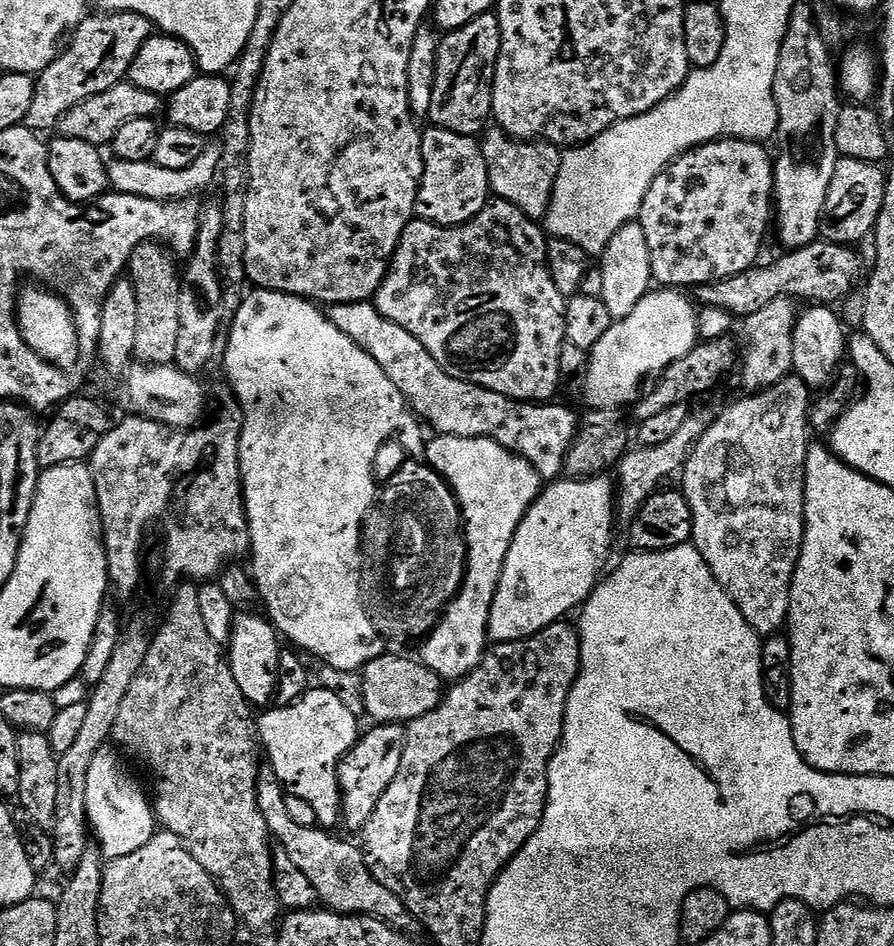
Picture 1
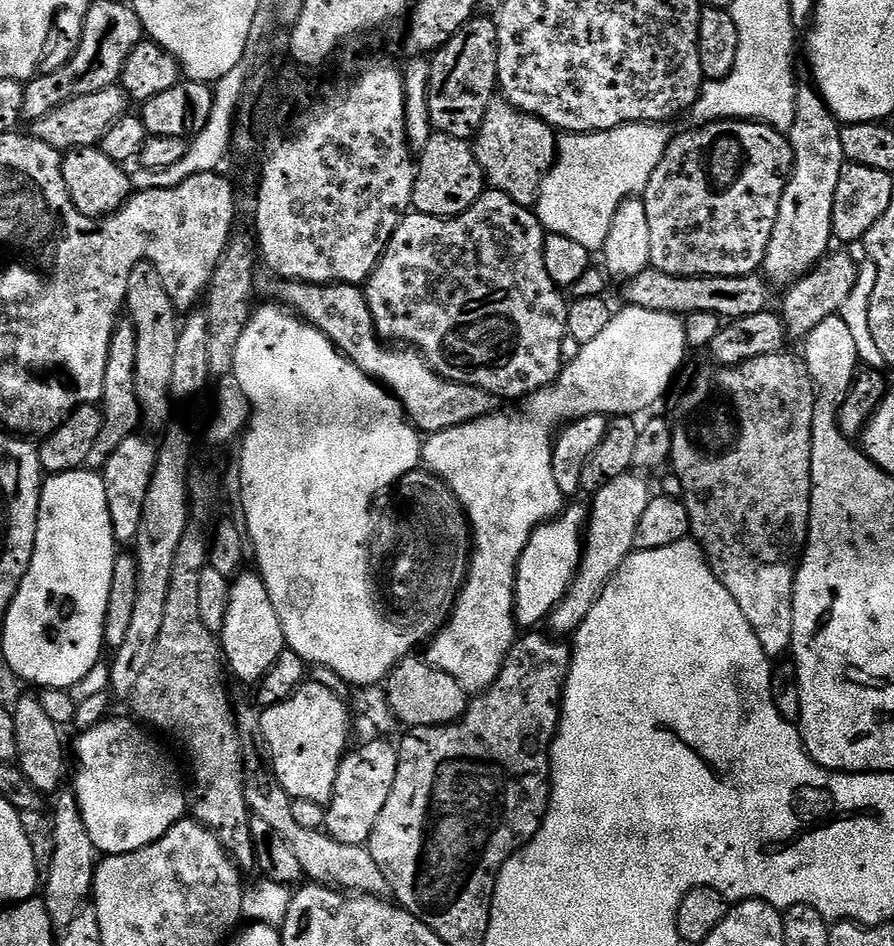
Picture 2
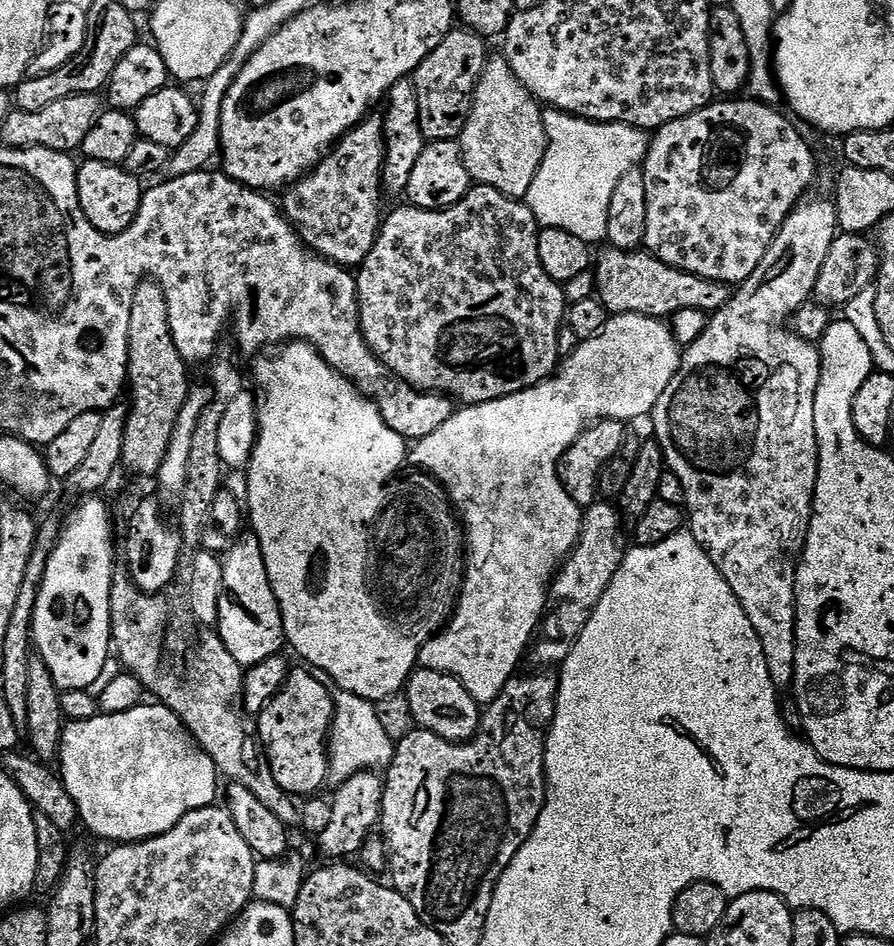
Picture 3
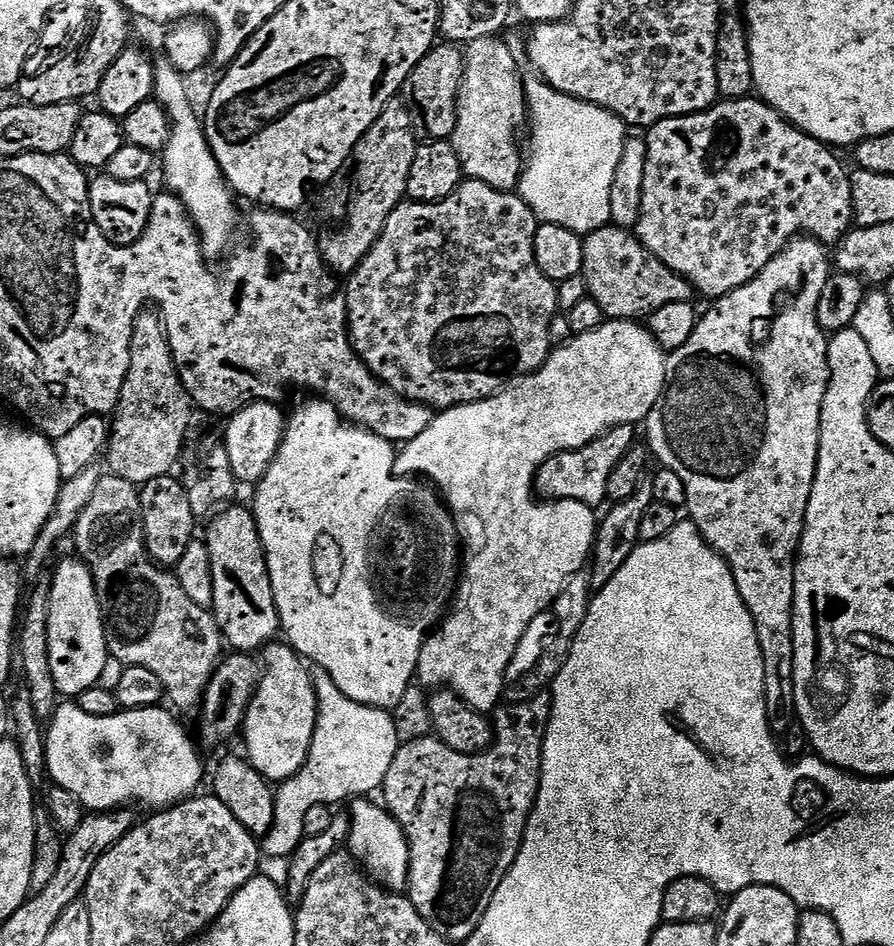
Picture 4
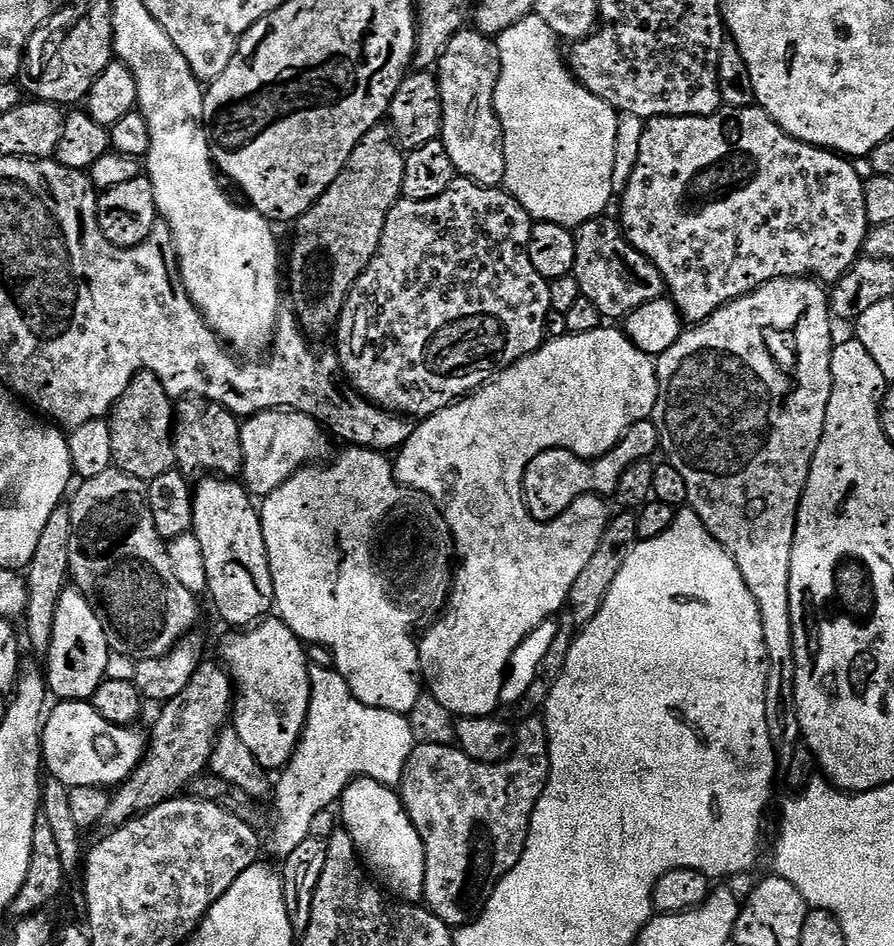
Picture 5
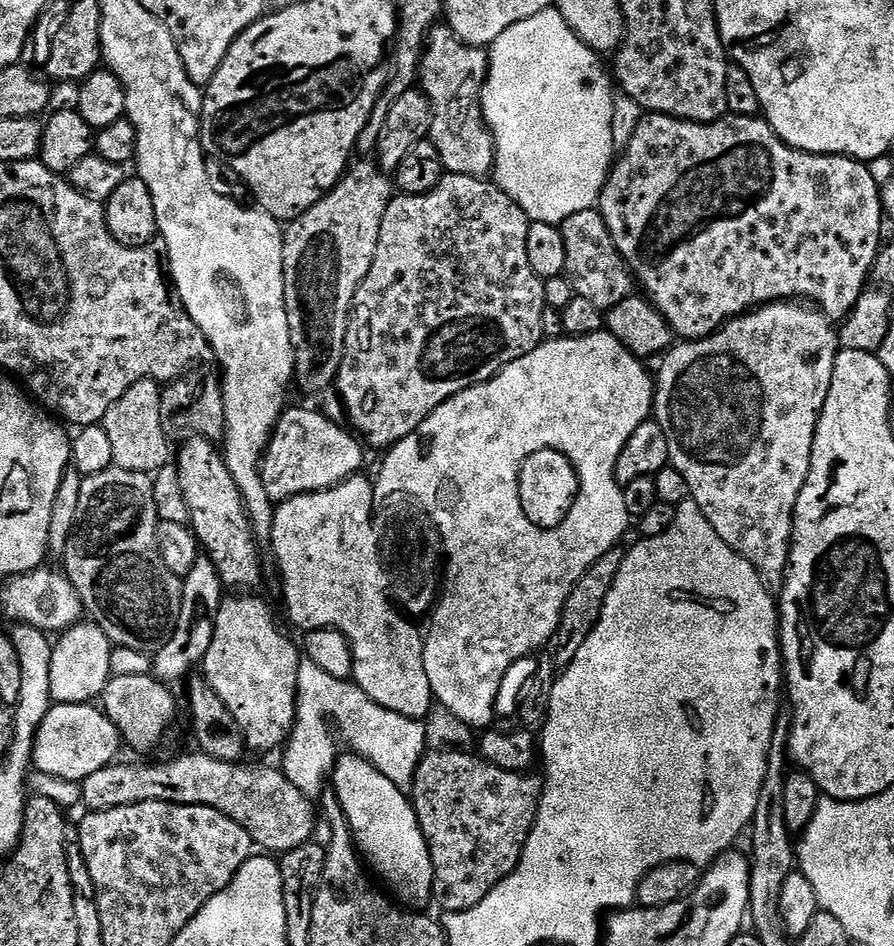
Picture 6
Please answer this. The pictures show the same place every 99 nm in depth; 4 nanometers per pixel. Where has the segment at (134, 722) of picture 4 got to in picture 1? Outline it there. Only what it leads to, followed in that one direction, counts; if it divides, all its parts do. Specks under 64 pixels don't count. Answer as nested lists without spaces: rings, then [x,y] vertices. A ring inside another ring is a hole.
[[[104,747],[94,754],[94,762],[90,762],[90,778],[86,778],[88,827],[105,861],[126,858],[126,854],[142,850],[142,846],[146,846],[146,842],[150,842],[150,838],[158,831],[153,801],[149,793],[148,796],[144,793],[143,786],[132,777],[123,758],[115,747]]]

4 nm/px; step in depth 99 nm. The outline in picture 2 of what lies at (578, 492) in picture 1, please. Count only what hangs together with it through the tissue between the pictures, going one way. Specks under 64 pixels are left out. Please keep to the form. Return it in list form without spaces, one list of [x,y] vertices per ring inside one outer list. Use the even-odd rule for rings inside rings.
[[[580,502],[569,503],[556,519],[536,527],[530,542],[526,542],[526,550],[522,550],[516,567],[516,623],[521,629],[532,630],[540,626],[540,623],[544,624],[551,617],[558,602],[562,602],[566,590],[576,577],[580,556],[584,552],[584,529],[588,527],[588,508],[576,503]]]

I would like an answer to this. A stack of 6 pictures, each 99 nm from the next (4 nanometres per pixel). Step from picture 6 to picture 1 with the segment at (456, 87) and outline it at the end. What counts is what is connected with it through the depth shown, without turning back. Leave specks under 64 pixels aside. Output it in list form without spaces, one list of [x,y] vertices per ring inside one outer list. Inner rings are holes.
[[[492,126],[483,133],[482,147],[484,157],[488,166],[488,183],[491,191],[497,197],[506,202],[510,202],[514,206],[518,206],[518,210],[525,212],[530,219],[540,222],[547,217],[548,207],[552,205],[552,195],[554,194],[554,186],[558,182],[558,174],[560,173],[561,149],[557,145],[547,142],[533,142],[530,140],[517,140],[508,135],[503,128]]]

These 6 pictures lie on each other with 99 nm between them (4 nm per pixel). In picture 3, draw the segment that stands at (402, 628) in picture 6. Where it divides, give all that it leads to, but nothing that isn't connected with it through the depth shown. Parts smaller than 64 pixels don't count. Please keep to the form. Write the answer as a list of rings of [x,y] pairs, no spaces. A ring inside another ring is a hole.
[[[289,342],[289,343],[287,343],[287,344],[285,344],[285,345],[283,345],[283,346],[280,346],[280,347],[277,347],[277,348],[276,348],[276,349],[275,349],[275,350],[272,350],[272,351],[269,351],[269,352],[268,352],[268,353],[267,353],[267,354],[264,354],[264,355],[261,355],[261,356],[260,356],[260,357],[259,357],[259,359],[257,359],[257,360],[260,360],[260,361],[258,361],[258,362],[257,362],[257,364],[256,364],[256,372],[257,372],[257,374],[258,374],[258,375],[260,375],[260,396],[259,396],[259,392],[258,392],[258,407],[257,407],[257,408],[256,408],[256,409],[255,409],[255,412],[254,412],[254,423],[255,423],[255,425],[256,425],[256,427],[257,427],[257,429],[258,429],[258,435],[257,435],[257,437],[256,437],[256,439],[255,439],[255,441],[254,441],[254,443],[253,443],[253,445],[252,445],[252,458],[251,458],[251,460],[249,460],[249,462],[248,462],[248,466],[247,466],[247,469],[246,469],[246,475],[248,475],[248,504],[247,504],[247,500],[246,500],[246,512],[247,512],[247,515],[248,515],[248,516],[249,516],[249,517],[250,517],[250,528],[251,528],[251,524],[252,524],[252,528],[251,528],[251,531],[252,531],[252,532],[253,532],[253,533],[254,533],[254,535],[255,535],[255,536],[256,536],[256,537],[257,537],[257,538],[258,538],[258,542],[259,542],[259,543],[260,543],[260,549],[261,549],[261,550],[262,550],[262,558],[263,558],[263,559],[264,559],[264,561],[265,561],[265,562],[266,562],[266,570],[267,570],[267,571],[268,571],[268,573],[269,573],[269,574],[270,574],[270,582],[271,582],[271,583],[272,583],[272,589],[273,589],[273,590],[274,590],[274,594],[275,594],[275,595],[276,595],[276,597],[277,597],[277,598],[278,598],[278,606],[279,606],[279,607],[280,607],[280,617],[281,617],[281,618],[282,618],[282,622],[283,622],[283,623],[284,623],[284,634],[285,634],[285,637],[286,637],[286,640],[287,640],[287,643],[288,643],[288,644],[289,644],[289,645],[290,645],[290,648],[291,648],[291,644],[292,644],[292,648],[293,648],[293,650],[294,650],[294,651],[296,651],[296,652],[297,652],[297,654],[298,654],[298,655],[300,655],[300,656],[301,656],[301,658],[302,658],[302,659],[304,659],[304,660],[305,660],[305,661],[304,661],[304,660],[301,660],[301,661],[303,661],[303,663],[304,663],[304,664],[305,664],[305,665],[308,665],[308,666],[314,666],[314,667],[317,667],[317,668],[318,668],[318,669],[319,669],[319,670],[324,670],[324,671],[325,671],[325,672],[326,672],[326,674],[328,674],[328,675],[329,675],[329,678],[330,678],[330,680],[331,680],[331,683],[332,683],[332,684],[333,684],[333,685],[335,685],[335,687],[336,687],[336,688],[337,688],[337,689],[340,689],[340,690],[342,690],[342,691],[346,691],[346,692],[349,692],[349,693],[350,693],[350,694],[352,694],[352,695],[357,695],[357,696],[358,696],[358,698],[360,698],[360,699],[364,699],[364,700],[368,700],[368,701],[371,701],[371,702],[379,702],[379,701],[381,701],[381,700],[385,700],[385,699],[386,699],[386,698],[390,698],[390,697],[391,697],[391,696],[394,696],[394,695],[397,695],[397,693],[399,693],[399,692],[400,692],[400,691],[401,691],[401,689],[403,689],[403,688],[404,688],[404,687],[405,687],[405,685],[407,685],[407,682],[408,682],[408,679],[410,679],[410,678],[411,678],[411,677],[412,677],[412,674],[413,674],[413,672],[415,672],[415,671],[416,671],[416,669],[417,669],[417,667],[418,667],[418,661],[419,661],[419,658],[420,658],[420,648],[421,648],[421,646],[422,646],[422,645],[424,645],[424,644],[425,644],[425,642],[426,642],[426,641],[428,641],[428,640],[431,640],[431,639],[432,639],[432,637],[433,637],[433,636],[435,636],[435,635],[436,635],[436,633],[437,633],[437,632],[439,632],[439,631],[441,631],[441,629],[443,629],[443,628],[444,628],[444,627],[445,627],[445,625],[447,625],[447,623],[448,623],[448,621],[449,621],[449,619],[450,619],[450,617],[451,617],[451,615],[452,615],[452,613],[453,613],[453,612],[455,612],[455,610],[456,610],[456,602],[457,602],[457,600],[459,600],[459,599],[460,599],[460,590],[461,590],[461,588],[463,588],[463,587],[464,587],[464,570],[465,570],[465,567],[466,567],[466,536],[465,536],[465,533],[464,533],[464,532],[463,532],[463,531],[462,531],[462,524],[461,524],[461,521],[460,521],[460,520],[459,520],[459,519],[458,519],[458,516],[457,516],[457,513],[456,513],[456,512],[455,512],[455,511],[454,511],[454,505],[453,505],[453,503],[452,503],[452,501],[451,501],[451,500],[449,500],[449,498],[448,498],[448,493],[447,493],[447,492],[445,492],[445,490],[444,490],[444,485],[443,485],[443,484],[441,484],[441,483],[440,483],[440,481],[439,481],[439,480],[437,480],[437,479],[436,479],[436,477],[434,477],[434,476],[430,476],[430,475],[427,475],[427,474],[416,474],[416,475],[420,475],[420,476],[395,476],[395,472],[396,472],[396,471],[398,471],[398,470],[399,470],[399,468],[400,468],[400,467],[402,467],[402,466],[403,466],[403,464],[404,464],[404,460],[405,460],[405,464],[406,464],[406,457],[407,457],[407,456],[408,456],[408,455],[409,455],[409,452],[410,452],[410,448],[409,448],[409,445],[408,445],[408,444],[407,444],[407,443],[406,443],[406,441],[404,441],[404,439],[403,439],[403,438],[401,438],[401,437],[400,437],[400,436],[399,436],[399,435],[398,435],[398,434],[394,434],[394,430],[390,430],[390,426],[386,426],[386,422],[385,422],[385,421],[384,421],[384,419],[383,419],[383,418],[382,418],[382,414],[381,414],[381,413],[380,413],[380,412],[379,412],[379,410],[377,410],[377,408],[376,408],[376,407],[375,407],[375,406],[373,406],[373,405],[372,405],[372,402],[371,402],[371,400],[368,400],[368,399],[367,399],[367,398],[366,398],[366,397],[365,397],[365,396],[363,396],[363,395],[361,395],[361,393],[360,393],[360,392],[359,392],[359,391],[357,391],[357,389],[356,389],[356,388],[355,388],[355,386],[353,386],[353,384],[352,384],[352,383],[350,383],[350,382],[349,382],[349,381],[348,381],[348,379],[346,379],[346,378],[345,378],[345,376],[343,376],[343,375],[342,375],[342,374],[338,374],[338,372],[337,372],[337,371],[336,371],[336,370],[334,370],[334,369],[333,369],[333,368],[332,368],[332,367],[330,367],[330,365],[329,365],[329,364],[328,364],[328,363],[326,363],[326,362],[325,362],[325,360],[323,360],[323,359],[322,359],[322,358],[321,358],[321,357],[320,357],[320,353],[319,353],[319,352],[317,352],[317,351],[316,351],[316,349],[315,349],[315,348],[313,348],[313,347],[312,347],[312,345],[310,345],[310,344],[306,344],[306,343],[303,343],[303,342]]]

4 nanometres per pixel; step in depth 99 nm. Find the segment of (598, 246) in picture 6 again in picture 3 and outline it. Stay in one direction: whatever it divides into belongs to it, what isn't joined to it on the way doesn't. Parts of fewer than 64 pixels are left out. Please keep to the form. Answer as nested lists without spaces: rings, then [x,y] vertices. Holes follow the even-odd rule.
[[[611,246],[605,249],[594,260],[596,296],[612,316],[642,314],[671,318],[678,310],[702,310],[711,314],[732,300],[733,289],[729,285],[678,270],[647,250],[627,252]]]

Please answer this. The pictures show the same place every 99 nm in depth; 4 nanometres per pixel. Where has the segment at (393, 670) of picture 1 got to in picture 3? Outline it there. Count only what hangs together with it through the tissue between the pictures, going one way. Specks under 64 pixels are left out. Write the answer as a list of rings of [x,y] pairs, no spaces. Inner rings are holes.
[[[417,667],[408,679],[402,695],[408,701],[412,722],[417,729],[438,734],[438,738],[448,740],[452,744],[471,740],[480,728],[481,705],[468,693],[466,686],[462,686],[462,682],[458,682],[453,676]]]

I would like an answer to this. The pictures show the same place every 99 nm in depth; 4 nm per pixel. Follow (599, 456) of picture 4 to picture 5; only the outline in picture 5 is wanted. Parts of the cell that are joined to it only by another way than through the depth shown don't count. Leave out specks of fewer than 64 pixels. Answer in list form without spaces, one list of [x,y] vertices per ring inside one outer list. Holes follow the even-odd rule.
[[[649,418],[630,426],[626,434],[606,454],[585,462],[578,454],[565,448],[551,448],[538,454],[526,466],[524,475],[524,504],[535,520],[557,520],[579,496],[595,494],[601,498],[615,497],[618,481],[634,462],[652,460],[660,446],[656,421]],[[655,454],[655,455],[654,455]]]

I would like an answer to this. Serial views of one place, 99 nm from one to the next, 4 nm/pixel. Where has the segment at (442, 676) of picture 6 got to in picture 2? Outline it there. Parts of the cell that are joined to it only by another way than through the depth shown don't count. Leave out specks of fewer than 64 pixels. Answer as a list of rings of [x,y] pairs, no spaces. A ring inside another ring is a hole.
[[[624,306],[621,309],[621,312],[619,309],[612,315],[606,330],[602,330],[602,334],[598,334],[598,338],[594,338],[594,342],[582,344],[581,354],[578,355],[574,362],[561,367],[560,375],[556,377],[554,383],[547,384],[544,388],[533,392],[531,396],[521,403],[524,405],[521,406],[520,412],[497,410],[491,416],[483,416],[474,422],[466,422],[462,426],[447,428],[441,432],[433,432],[423,441],[422,460],[426,465],[427,471],[439,476],[448,485],[448,489],[459,500],[460,507],[463,508],[464,515],[467,516],[470,525],[470,563],[464,587],[461,588],[460,594],[456,598],[456,607],[453,608],[448,623],[432,637],[427,645],[427,648],[429,648],[428,653],[426,653],[426,659],[429,664],[434,665],[438,670],[450,674],[450,678],[454,678],[458,682],[458,686],[462,686],[462,690],[466,693],[479,694],[484,692],[498,678],[498,674],[504,665],[504,659],[507,658],[508,652],[518,639],[518,625],[516,623],[516,567],[520,561],[520,555],[522,550],[526,550],[526,542],[530,542],[536,527],[540,524],[545,524],[548,520],[556,519],[566,507],[566,497],[562,494],[562,490],[558,490],[558,482],[554,482],[554,466],[552,465],[552,446],[558,429],[571,421],[581,420],[584,416],[606,416],[609,418],[613,416],[632,416],[637,414],[636,412],[644,412],[647,408],[654,407],[667,394],[668,387],[672,384],[672,379],[679,374],[680,367],[684,364],[684,355],[689,355],[690,349],[684,333],[684,321],[676,313],[646,310],[645,308],[634,308],[631,306]]]

